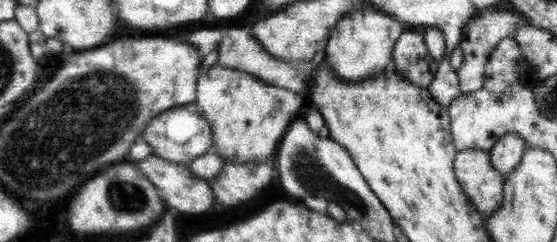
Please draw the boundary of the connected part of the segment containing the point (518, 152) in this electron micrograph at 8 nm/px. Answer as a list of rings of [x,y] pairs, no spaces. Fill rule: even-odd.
[[[516,133],[504,135],[489,151],[492,167],[503,177],[516,169],[524,155],[526,143]]]

